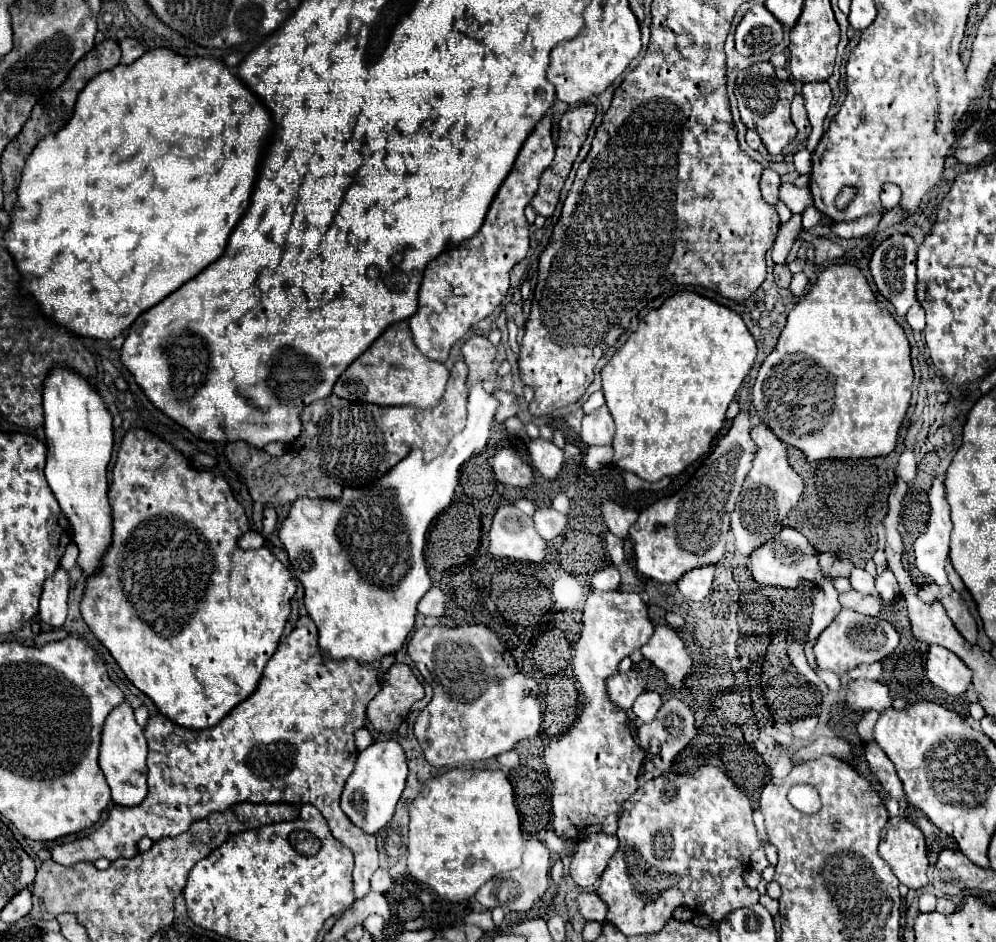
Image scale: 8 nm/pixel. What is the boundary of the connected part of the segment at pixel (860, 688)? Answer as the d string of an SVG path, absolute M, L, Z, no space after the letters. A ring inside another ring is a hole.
M856 679L848 683L846 705L854 711L886 711L892 707L892 697L886 685L870 679Z

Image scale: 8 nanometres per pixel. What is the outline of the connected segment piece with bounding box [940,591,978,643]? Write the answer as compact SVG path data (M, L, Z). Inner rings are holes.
M954 591L954 593L946 595L946 597L942 597L940 601L942 601L948 617L952 619L952 623L954 623L956 629L960 631L960 635L962 635L966 641L970 641L970 643L976 643L978 627L976 627L976 621L972 619L972 615L970 615L966 603L962 601L962 597Z

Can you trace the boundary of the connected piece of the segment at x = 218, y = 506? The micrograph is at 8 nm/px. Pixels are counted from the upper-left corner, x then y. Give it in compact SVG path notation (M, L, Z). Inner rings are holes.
M134 427L130 429L118 449L118 459L112 469L112 483L108 489L108 501L112 507L112 543L108 551L104 551L100 559L100 567L96 573L86 577L84 597L80 601L80 613L90 631L98 637L98 641L110 651L116 663L122 667L126 677L146 693L162 715L172 719L178 725L190 729L206 729L216 725L232 707L244 701L258 685L262 671L278 647L280 635L284 631L286 619L290 615L290 599L296 593L296 581L290 571L266 549L240 549L238 539L250 529L244 507L234 499L228 485L218 485L216 477L206 471L196 471L188 457L184 457L174 445L160 439L152 431Z

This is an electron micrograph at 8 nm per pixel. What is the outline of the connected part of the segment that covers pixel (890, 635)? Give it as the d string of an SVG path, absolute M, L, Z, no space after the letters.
M842 609L836 619L820 633L814 645L814 655L820 669L834 671L836 675L846 675L850 669L862 663L876 663L886 659L898 647L898 641L900 633L894 629L892 623L882 621L878 617L860 615L852 609Z

